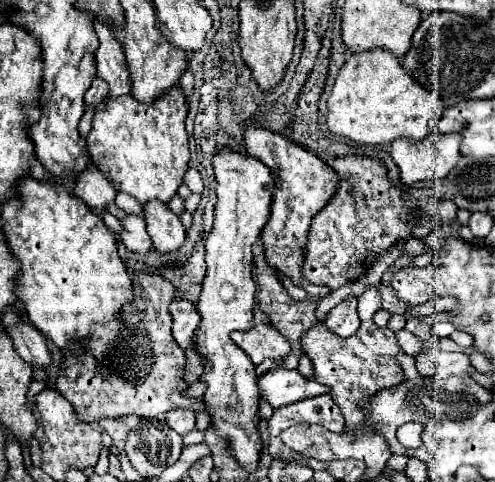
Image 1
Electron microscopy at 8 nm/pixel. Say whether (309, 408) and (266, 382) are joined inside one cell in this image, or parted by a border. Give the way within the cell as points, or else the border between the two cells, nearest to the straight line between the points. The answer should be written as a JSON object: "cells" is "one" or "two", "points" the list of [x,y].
{"cells":"two","points":[[274,410],[297,403],[302,401],[302,399],[309,399],[310,397],[329,393]]}

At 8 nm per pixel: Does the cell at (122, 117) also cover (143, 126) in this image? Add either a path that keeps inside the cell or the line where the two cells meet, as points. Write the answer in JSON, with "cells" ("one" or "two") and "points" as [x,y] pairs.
{"cells":"one","points":[[131,122]]}

